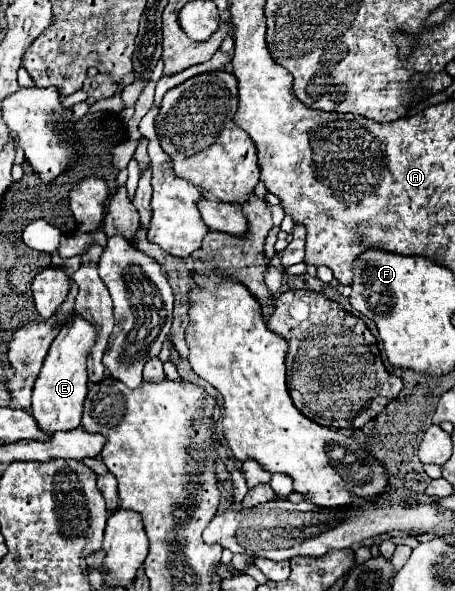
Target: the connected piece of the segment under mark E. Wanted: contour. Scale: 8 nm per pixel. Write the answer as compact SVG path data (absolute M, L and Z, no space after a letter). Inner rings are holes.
M75 314L73 320L59 332L53 340L49 354L43 362L43 368L33 386L33 404L31 416L37 420L37 426L53 434L57 430L73 430L81 424L83 402L87 396L87 354L97 340L97 330L83 316Z

